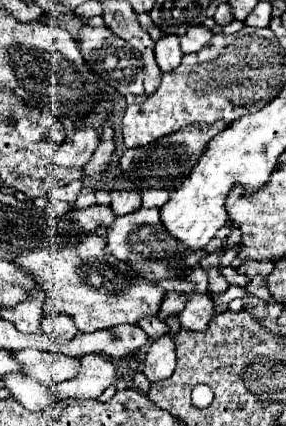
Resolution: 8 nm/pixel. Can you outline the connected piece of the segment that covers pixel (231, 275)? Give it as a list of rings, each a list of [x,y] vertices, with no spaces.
[[[221,267],[221,275],[227,279],[227,283],[229,285],[241,285],[241,287],[245,287],[251,279],[247,277],[247,275],[239,275],[239,271],[235,269],[235,267]]]

